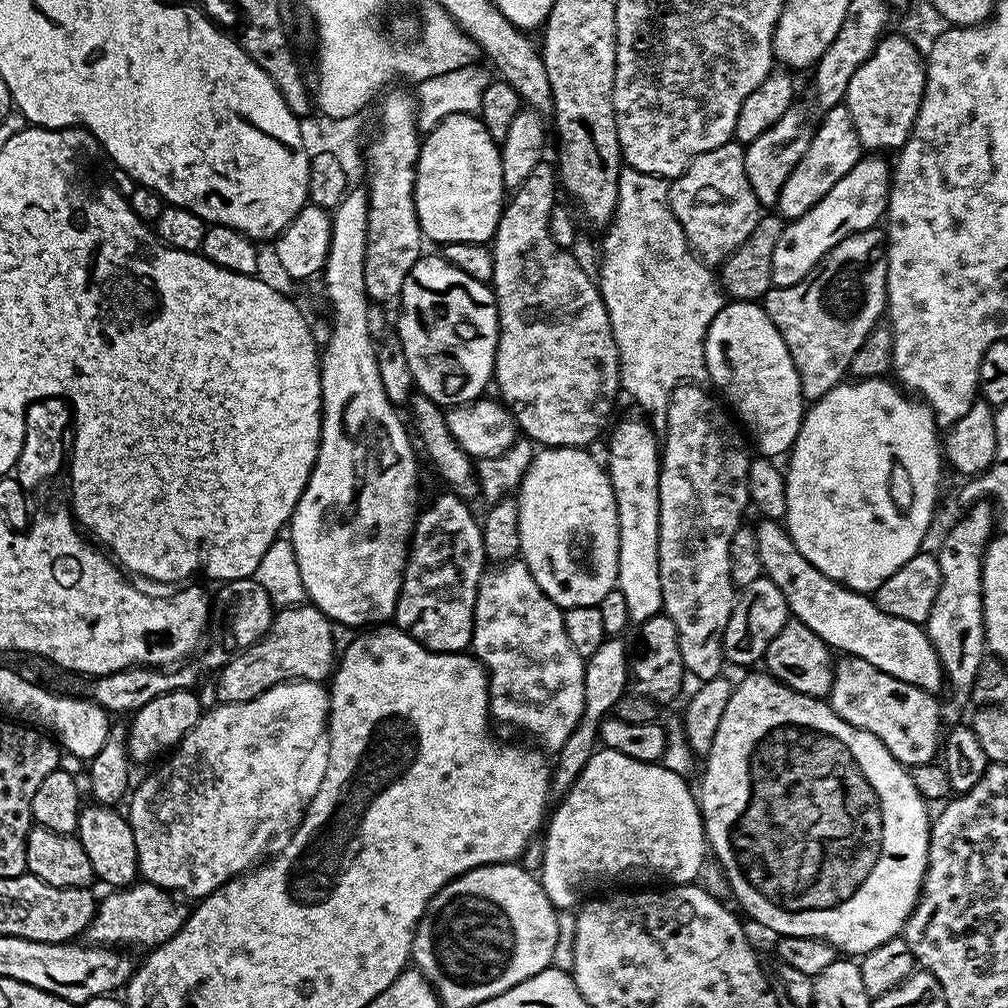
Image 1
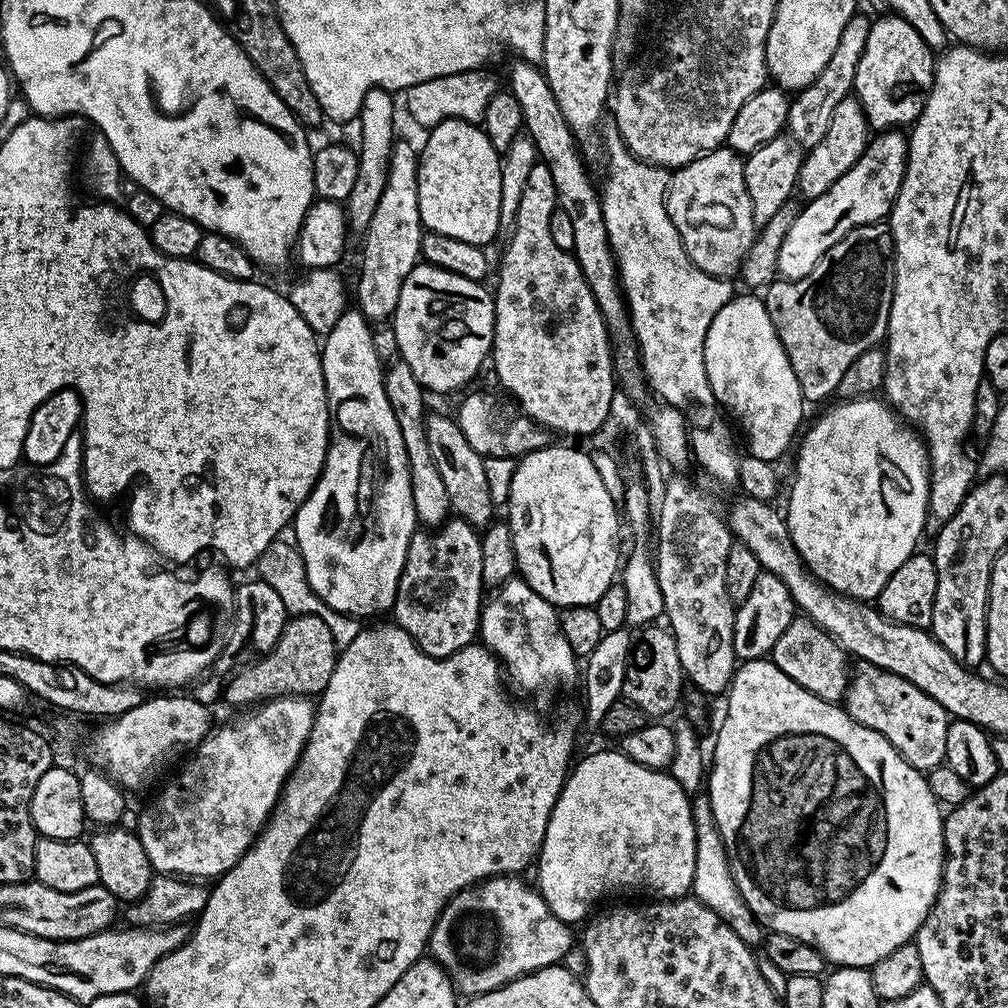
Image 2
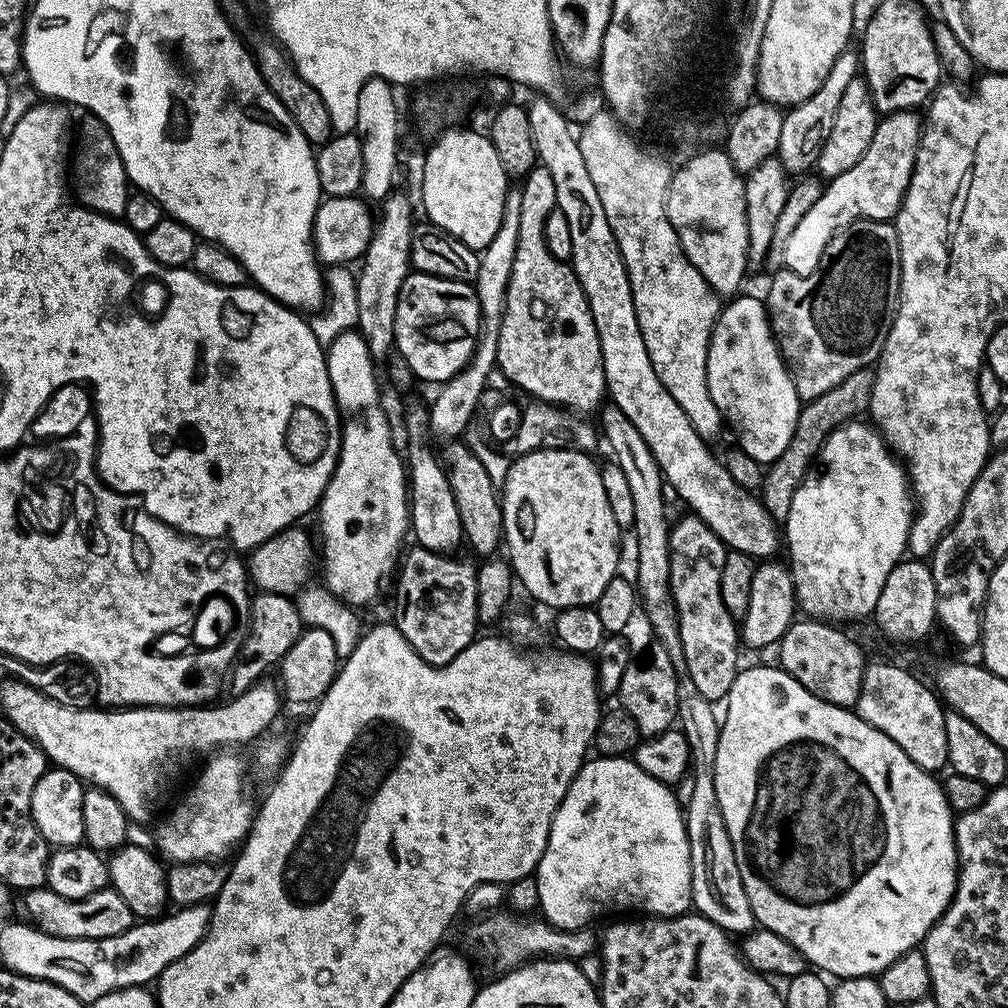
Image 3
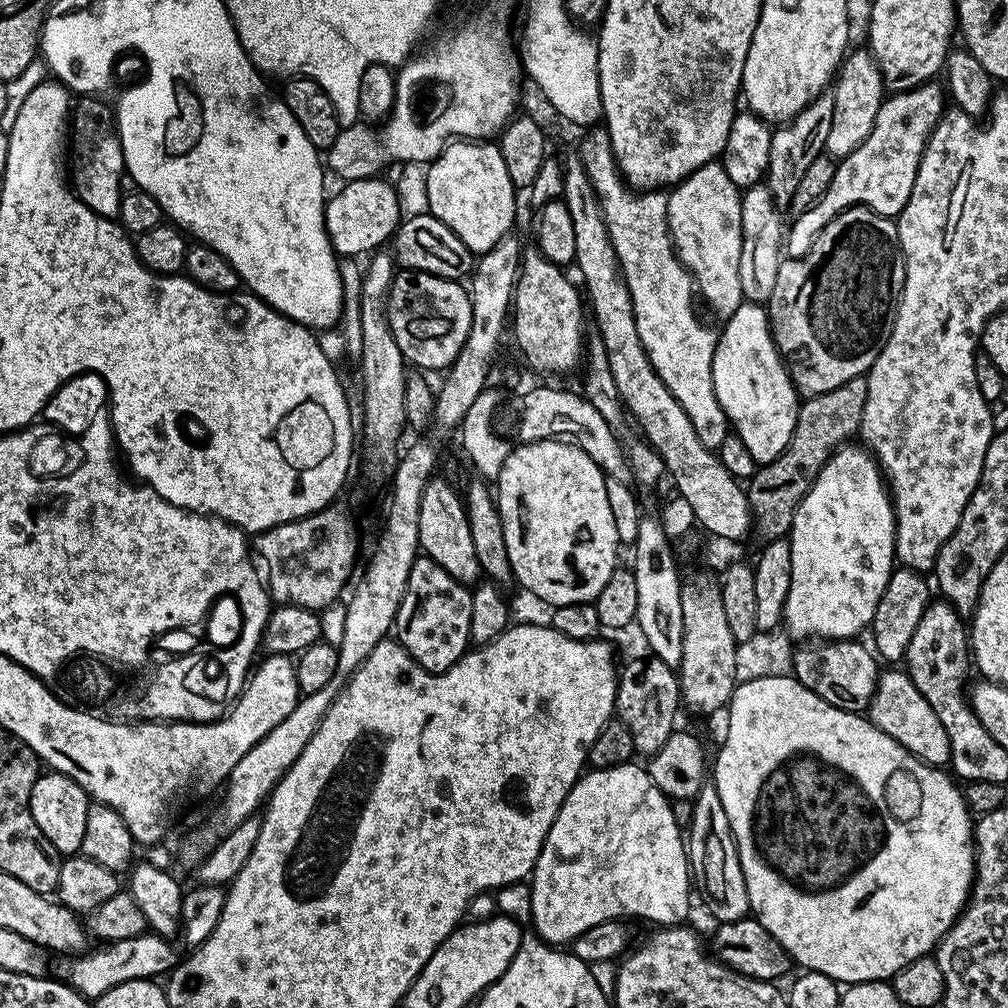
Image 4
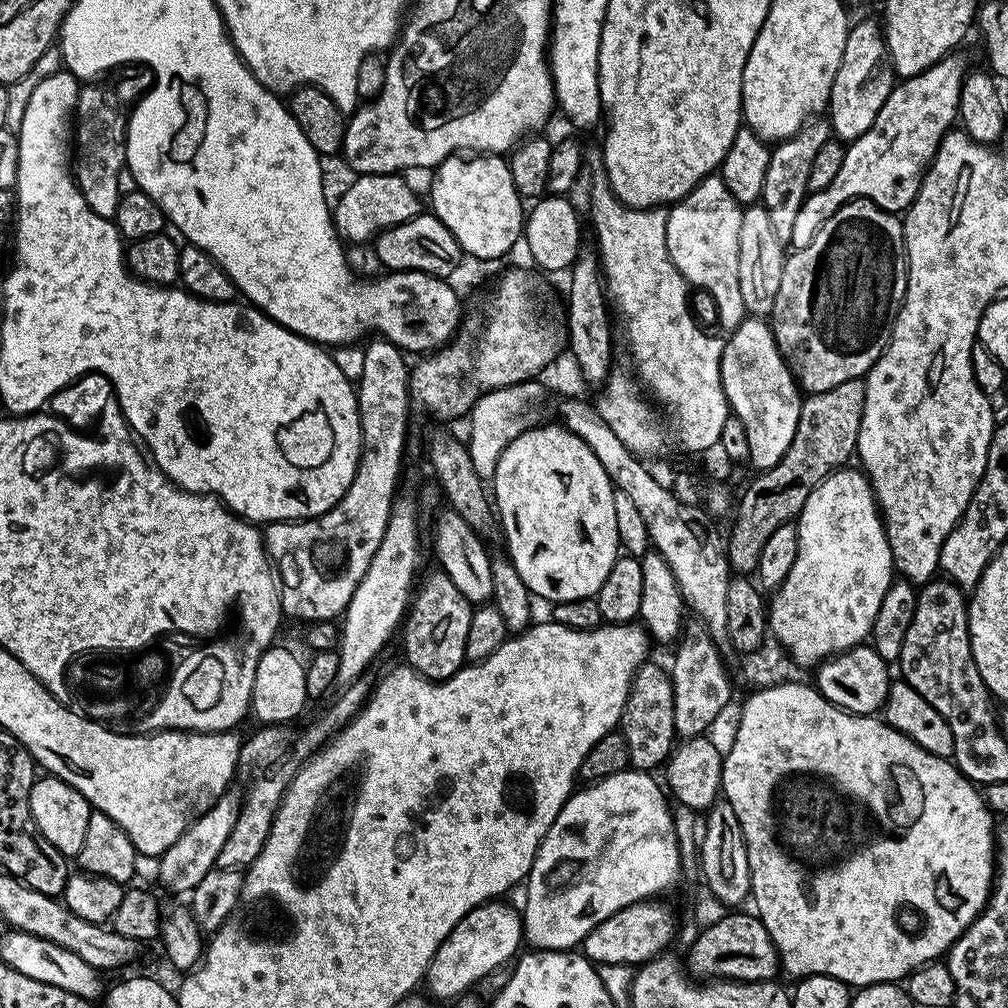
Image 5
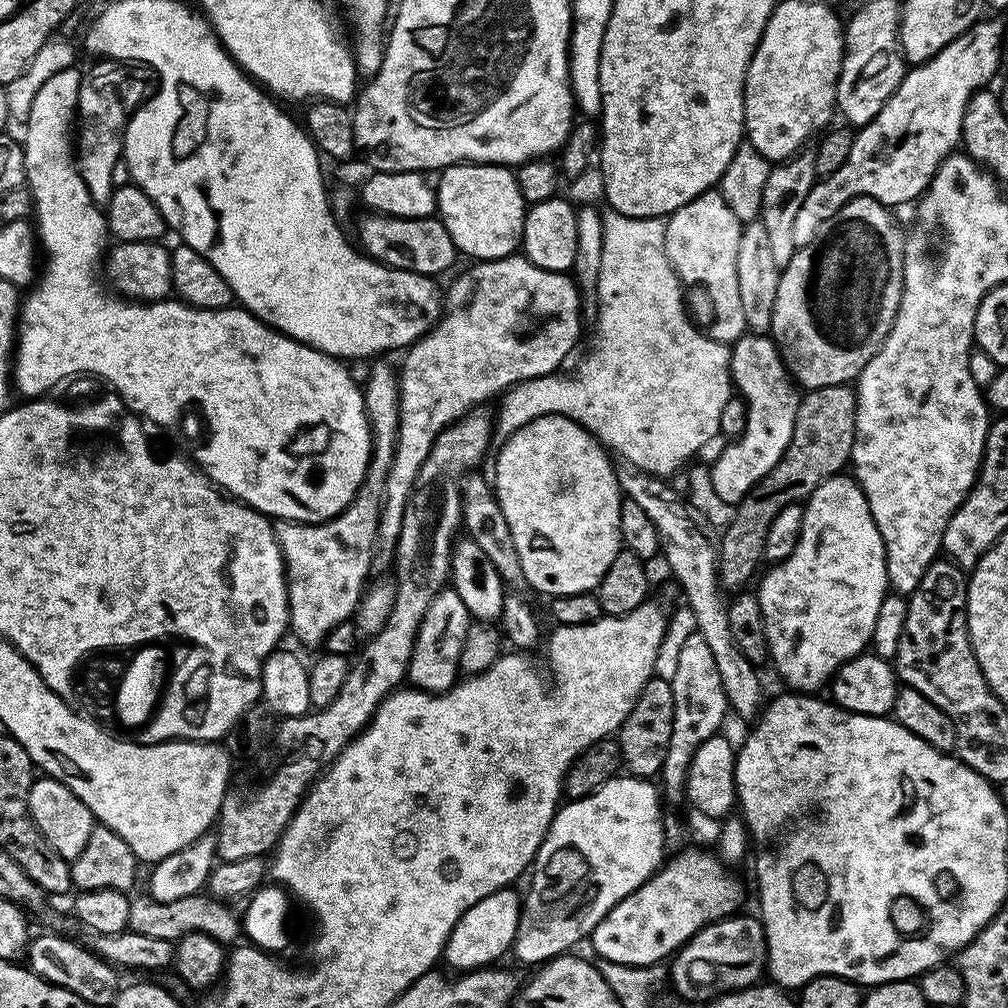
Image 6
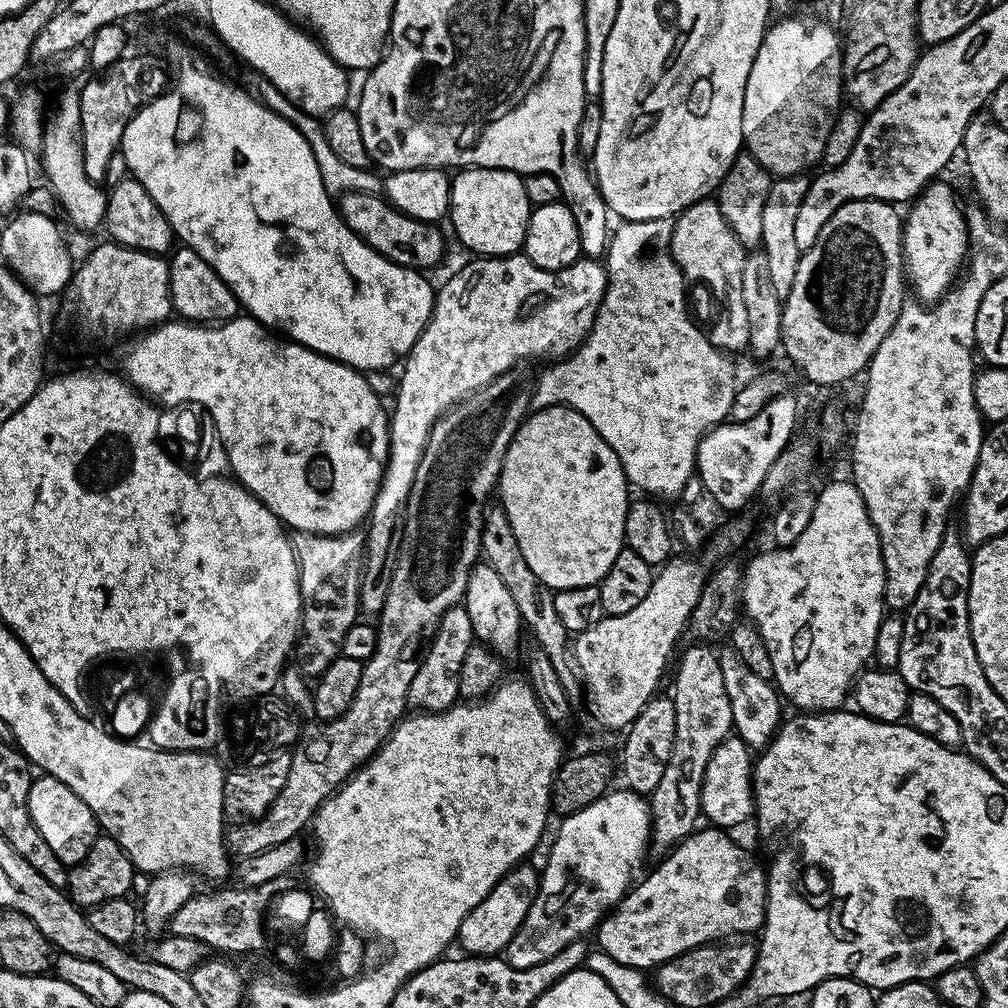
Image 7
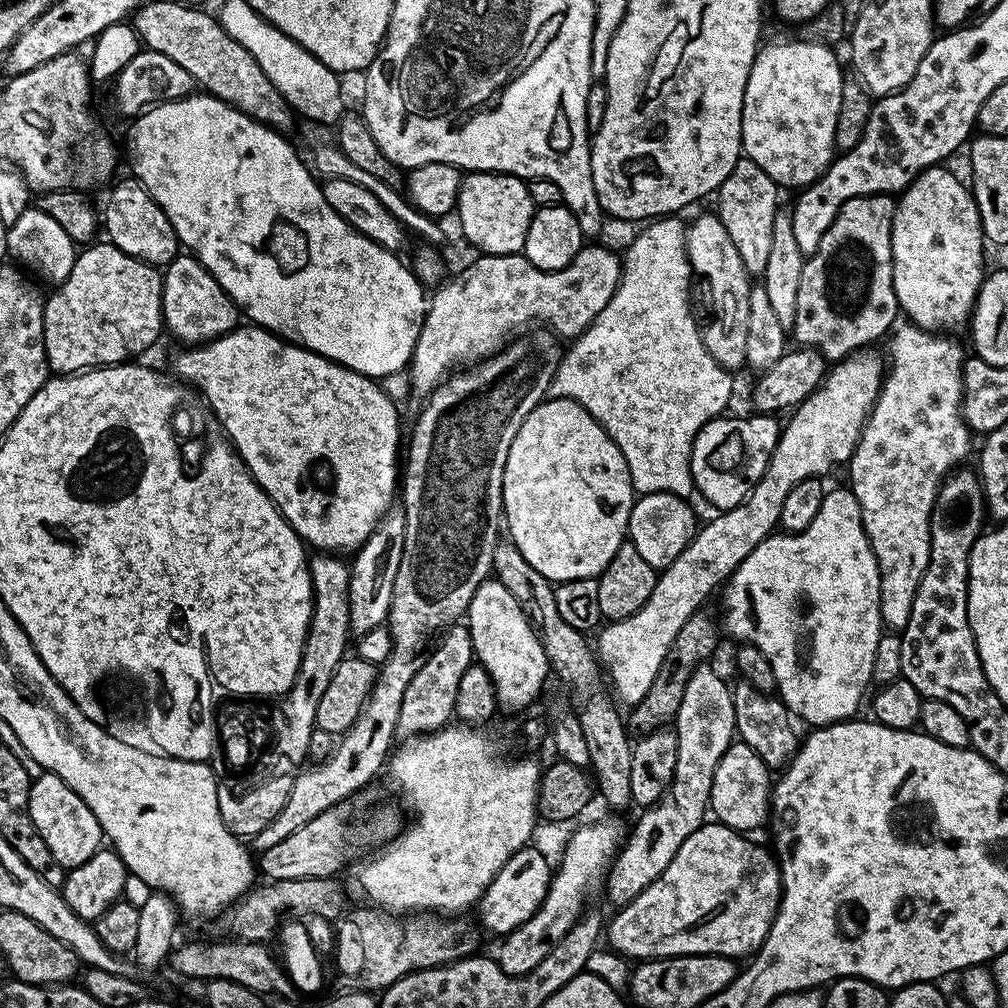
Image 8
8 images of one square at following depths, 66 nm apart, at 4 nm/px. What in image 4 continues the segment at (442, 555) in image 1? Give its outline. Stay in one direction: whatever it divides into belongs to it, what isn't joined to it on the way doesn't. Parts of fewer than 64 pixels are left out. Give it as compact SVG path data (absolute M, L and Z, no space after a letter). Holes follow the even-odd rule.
M420 554L410 570L409 582L394 625L395 639L428 672L445 672L458 663L469 651L470 606L472 593L469 585L460 584L446 574L438 562Z

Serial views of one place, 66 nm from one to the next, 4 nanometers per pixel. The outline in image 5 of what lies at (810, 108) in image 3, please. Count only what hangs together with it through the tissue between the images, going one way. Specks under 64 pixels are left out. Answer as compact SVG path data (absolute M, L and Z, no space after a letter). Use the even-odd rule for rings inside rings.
M813 118L807 124L802 125L788 140L781 140L772 148L770 166L766 166L766 182L762 182L762 194L760 200L764 205L766 214L770 217L770 223L774 234L778 236L778 242L785 246L791 245L794 234L794 218L798 218L798 210L802 210L804 200L810 195L808 183L810 182L810 166L814 166L814 154L822 150L822 146L832 136L832 125L827 119Z

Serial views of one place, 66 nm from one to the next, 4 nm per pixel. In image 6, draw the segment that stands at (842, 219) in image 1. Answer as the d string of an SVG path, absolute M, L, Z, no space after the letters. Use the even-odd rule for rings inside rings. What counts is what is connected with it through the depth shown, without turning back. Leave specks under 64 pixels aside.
M981 19L967 28L961 36L954 38L938 54L921 64L909 67L904 80L896 87L892 97L878 110L870 123L863 125L855 133L850 158L833 176L817 179L810 190L806 202L802 202L797 216L794 217L794 242L797 248L806 247L818 234L822 222L826 222L846 202L856 196L869 196L880 204L895 206L919 201L928 191L928 184L943 160L957 151L962 140L962 118L970 98L978 91L987 89L1000 68L1000 47L1004 44L1004 28L996 20Z

